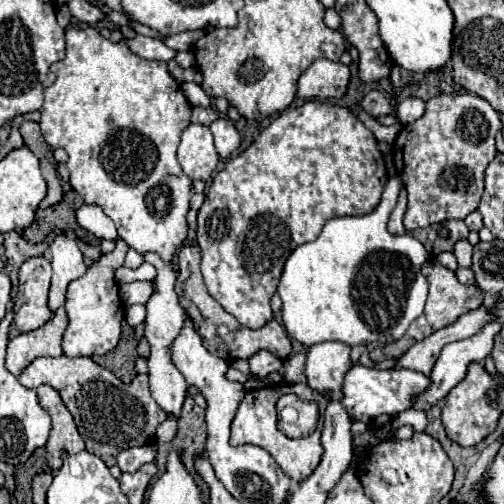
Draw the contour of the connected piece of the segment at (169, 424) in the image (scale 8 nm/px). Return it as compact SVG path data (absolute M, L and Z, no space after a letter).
M168 414L168 418L156 430L156 442L164 444L164 442L170 442L174 436L176 436L176 420L172 414Z

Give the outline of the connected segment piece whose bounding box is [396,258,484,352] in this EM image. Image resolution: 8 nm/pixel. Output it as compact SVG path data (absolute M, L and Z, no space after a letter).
M432 258L430 262L426 262L424 274L426 274L426 278L428 278L428 282L430 282L428 302L426 302L426 308L424 308L424 316L420 316L420 318L412 324L412 328L408 328L408 332L404 334L404 338L402 338L400 342L396 342L396 348L402 350L402 352L406 352L406 350L408 350L410 346L414 346L416 342L428 338L432 332L436 332L436 330L440 330L440 328L444 328L444 326L454 324L454 322L464 314L464 310L466 310L466 312L478 310L478 308L484 304L484 292L482 292L482 290L478 290L476 286L464 286L464 284L460 284L458 278L456 278L456 274L454 274L452 270L444 268L444 266L442 266L438 260L434 260L434 258Z

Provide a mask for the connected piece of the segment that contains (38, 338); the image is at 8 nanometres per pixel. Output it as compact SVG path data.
M58 308L54 312L54 318L46 322L44 326L20 334L10 340L8 344L8 356L6 356L6 368L20 376L22 370L32 364L40 356L62 356L62 336L68 328L68 316L64 308Z

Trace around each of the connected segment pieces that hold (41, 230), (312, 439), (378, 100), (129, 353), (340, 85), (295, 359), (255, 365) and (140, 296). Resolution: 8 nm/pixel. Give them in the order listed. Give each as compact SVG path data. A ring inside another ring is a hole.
M68 190L60 204L50 206L46 210L38 210L36 212L36 220L22 232L22 236L28 242L44 242L48 238L48 234L74 232L86 244L92 244L92 246L100 244L100 238L92 236L88 230L84 230L76 222L76 210L82 204L84 204L82 198L74 190Z
M303 383L297 384L282 384L280 386L264 386L264 388L256 388L256 390L250 390L246 392L244 400L240 402L238 406L238 412L236 412L236 418L232 422L232 446L240 446L240 444L254 444L254 446L260 446L264 448L266 452L272 454L272 458L278 462L278 466L296 482L304 482L314 470L316 466L320 464L322 460L321 445L321 433L324 426L323 413L328 404L328 400L322 396L322 394L312 390ZM294 393L305 401L315 401L318 404L320 411L320 418L316 430L310 434L310 436L304 436L304 438L288 438L276 424L276 402L280 396L284 394Z
M378 90L368 92L368 94L364 96L364 100L360 102L360 106L362 106L370 116L374 116L374 118L386 116L386 114L394 114L394 108L392 108L390 100L388 100L382 92L378 92Z
M128 322L122 324L122 338L118 342L118 346L104 354L104 356L94 356L92 360L100 366L104 366L106 370L112 370L112 374L116 374L122 382L132 382L132 378L136 376L134 370L134 362L138 358L136 354L136 338L134 338L134 330L128 326Z
M318 58L298 78L298 98L342 98L348 92L350 68L342 62Z
M292 354L292 356L288 356L286 362L284 362L284 376L288 380L302 380L304 364L306 364L306 356L304 354Z
M266 350L256 352L256 354L248 360L248 364L250 364L252 374L254 374L254 376L260 376L260 378L266 378L268 374L278 372L278 370L282 368L282 360L276 358L274 354L266 352Z
M130 282L120 286L120 296L124 304L146 304L152 296L152 284L150 282Z

